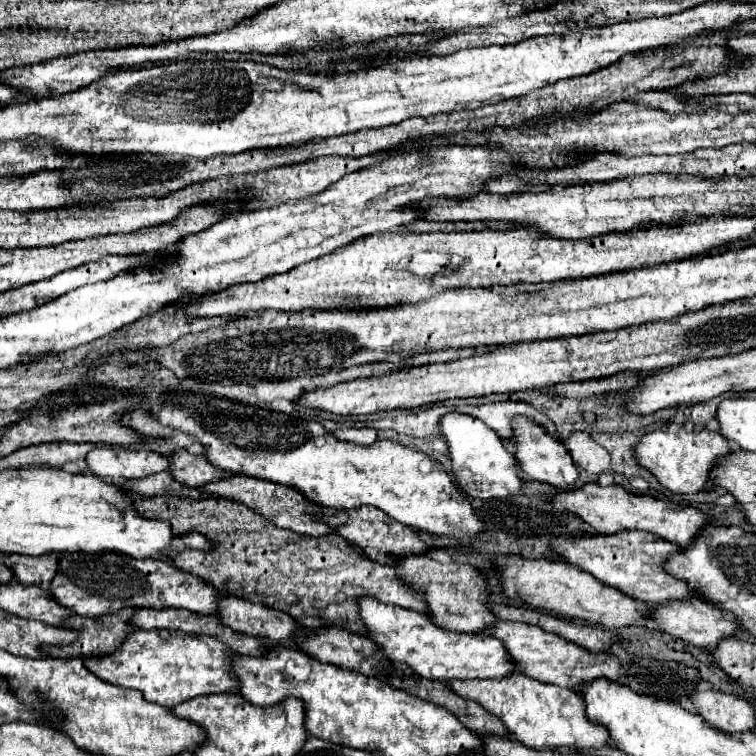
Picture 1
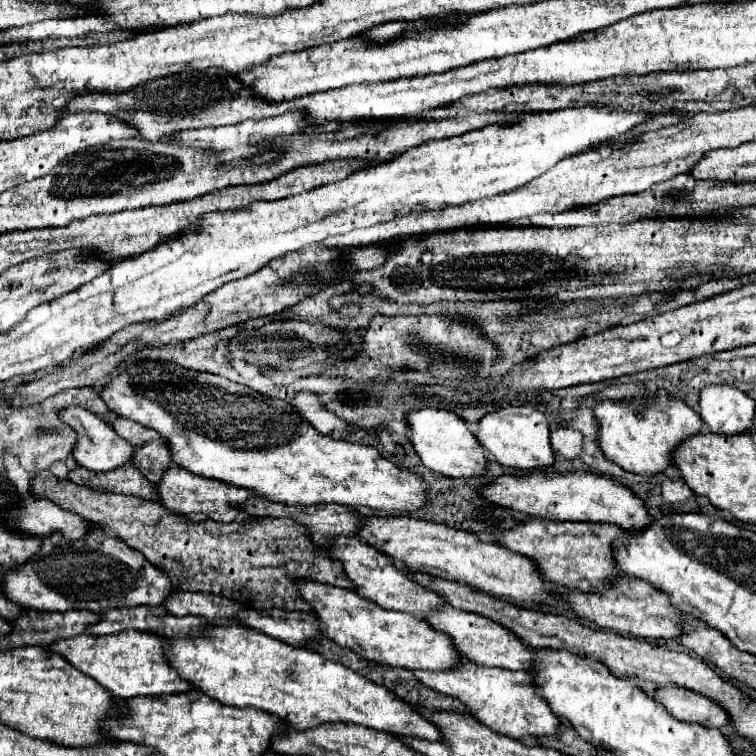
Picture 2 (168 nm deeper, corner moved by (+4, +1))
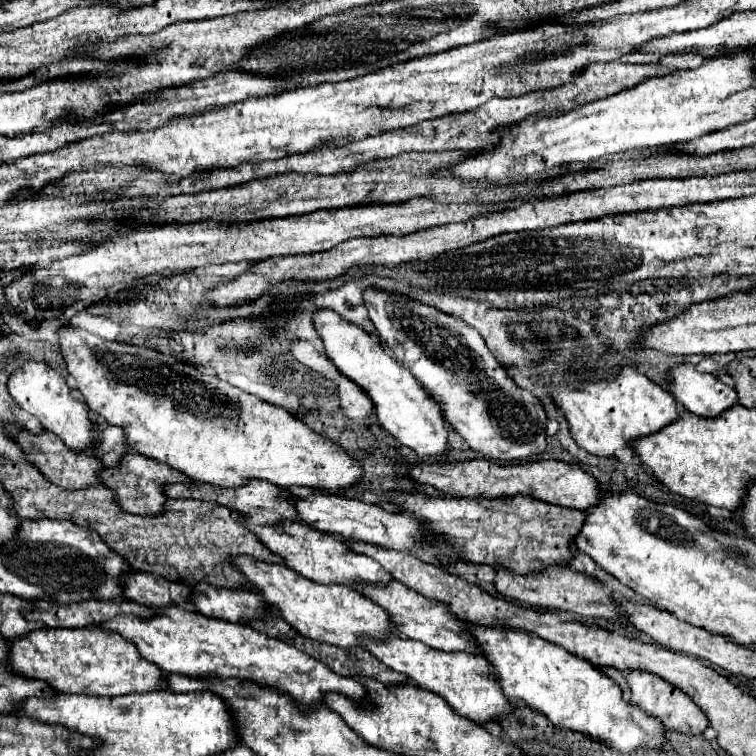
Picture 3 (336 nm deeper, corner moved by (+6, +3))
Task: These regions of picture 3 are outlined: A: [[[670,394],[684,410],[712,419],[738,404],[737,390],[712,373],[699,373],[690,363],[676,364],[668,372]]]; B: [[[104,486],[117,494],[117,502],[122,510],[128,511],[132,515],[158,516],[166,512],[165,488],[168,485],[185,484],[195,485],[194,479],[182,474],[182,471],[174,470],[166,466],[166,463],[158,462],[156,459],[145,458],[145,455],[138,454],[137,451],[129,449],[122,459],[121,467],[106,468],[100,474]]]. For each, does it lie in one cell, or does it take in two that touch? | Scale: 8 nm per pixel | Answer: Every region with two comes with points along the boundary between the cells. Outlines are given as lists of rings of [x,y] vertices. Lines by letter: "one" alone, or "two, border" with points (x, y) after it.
A: one
B: one

